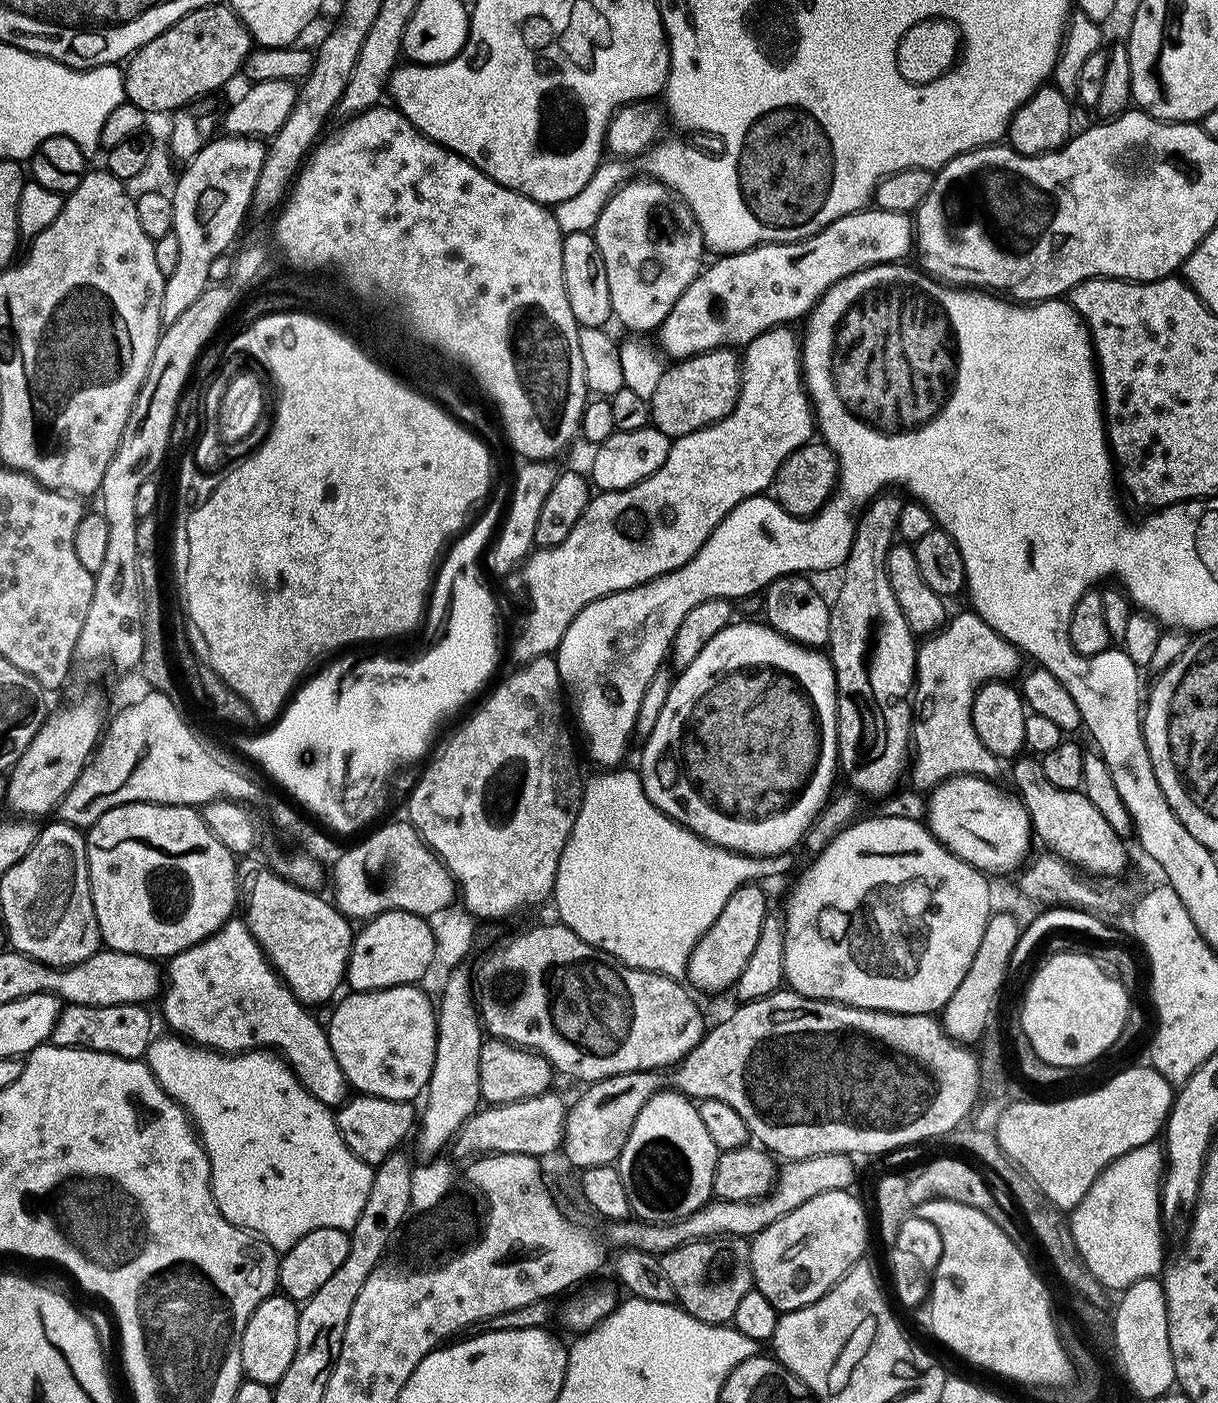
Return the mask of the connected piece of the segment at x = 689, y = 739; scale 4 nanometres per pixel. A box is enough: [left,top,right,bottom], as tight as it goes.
[638,622,841,856]

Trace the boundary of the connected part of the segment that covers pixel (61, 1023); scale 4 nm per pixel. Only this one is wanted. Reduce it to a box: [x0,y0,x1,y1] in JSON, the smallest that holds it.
[51,1004,153,1061]

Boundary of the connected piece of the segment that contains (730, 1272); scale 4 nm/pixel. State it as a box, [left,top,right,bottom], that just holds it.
[662,1238,754,1325]

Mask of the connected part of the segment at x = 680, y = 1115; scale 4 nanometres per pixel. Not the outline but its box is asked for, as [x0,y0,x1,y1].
[618,1090,721,1224]

